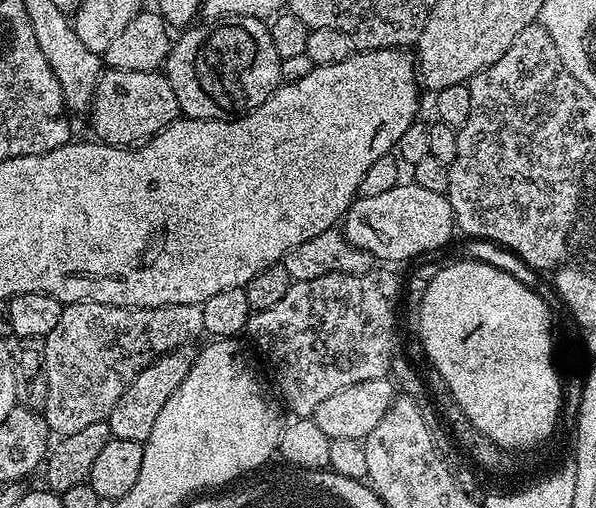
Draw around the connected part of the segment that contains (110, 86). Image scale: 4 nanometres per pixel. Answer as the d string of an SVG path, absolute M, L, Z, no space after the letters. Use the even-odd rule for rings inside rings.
M108 68L99 78L91 100L91 129L102 144L138 147L180 120L177 95L162 72L121 71ZM99 136L99 137L98 137Z

